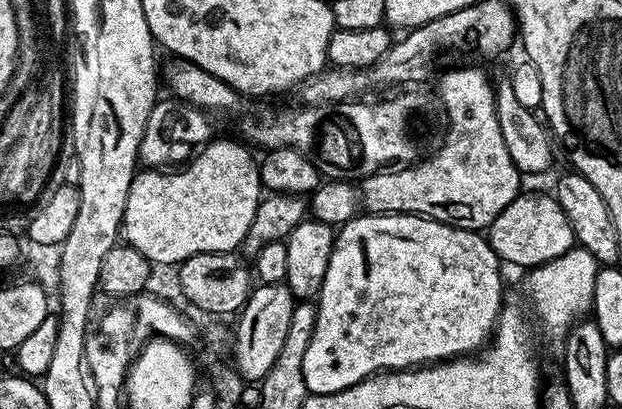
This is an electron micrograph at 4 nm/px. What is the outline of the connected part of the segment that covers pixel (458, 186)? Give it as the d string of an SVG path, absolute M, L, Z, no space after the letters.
M452 69L444 78L442 77L439 78L441 81L438 96L440 104L444 107L446 132L438 148L431 155L415 163L371 173L359 182L359 197L363 208L372 215L413 213L415 217L429 217L431 221L456 225L459 229L484 231L494 223L494 219L498 219L498 215L502 215L502 211L506 211L506 207L510 207L515 197L520 196L522 174L516 169L514 159L510 157L502 137L502 129L496 114L496 96L493 86L488 86L487 75L480 69Z

